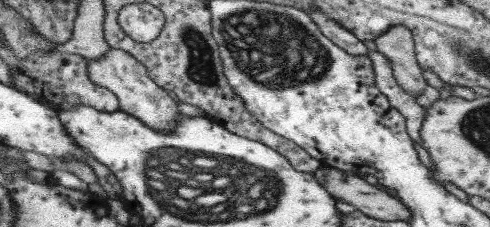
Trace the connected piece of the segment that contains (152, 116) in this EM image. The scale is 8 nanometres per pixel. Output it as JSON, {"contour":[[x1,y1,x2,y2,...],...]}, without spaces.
{"contour":[[111,48,104,56,104,60,89,60,90,76,98,86,105,86,114,91,121,101,121,110,146,123,146,127,152,128,154,132,168,134,170,130,176,130,178,121,182,114,180,106,172,96,168,96,168,90,164,90,150,76,144,64,140,63,132,54,122,49]]}

